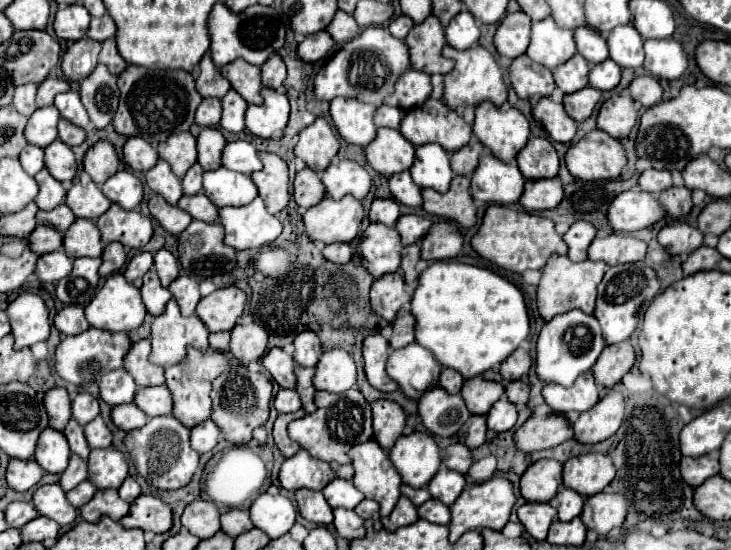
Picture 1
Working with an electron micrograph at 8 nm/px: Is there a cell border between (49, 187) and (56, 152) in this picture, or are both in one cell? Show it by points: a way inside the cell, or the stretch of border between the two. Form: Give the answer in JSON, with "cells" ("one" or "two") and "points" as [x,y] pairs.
{"cells":"two","points":[[45,167],[58,182],[66,185]]}

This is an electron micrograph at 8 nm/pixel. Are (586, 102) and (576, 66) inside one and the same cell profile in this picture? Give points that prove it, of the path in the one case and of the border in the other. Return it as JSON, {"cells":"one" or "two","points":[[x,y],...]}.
{"cells":"two","points":[[565,95],[578,92],[578,90],[582,90],[582,88],[585,88],[589,85]]}

